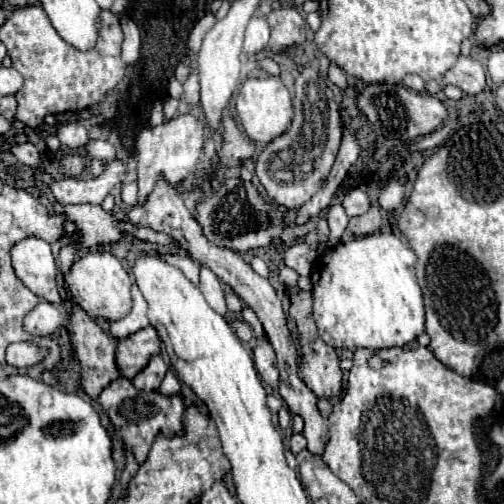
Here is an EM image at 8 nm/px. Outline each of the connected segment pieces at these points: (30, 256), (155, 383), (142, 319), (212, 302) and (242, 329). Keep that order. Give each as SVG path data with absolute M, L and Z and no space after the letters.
M25 238L11 248L17 278L39 298L61 304L57 286L57 264L51 246L41 238Z
M153 356L149 360L149 364L131 382L133 382L133 386L137 390L153 392L153 390L159 388L159 384L161 384L161 380L163 380L163 376L165 376L167 370L169 370L169 366L163 362L163 358L161 356Z
M133 284L131 288L131 294L133 294L133 308L131 312L117 320L117 322L111 322L111 328L109 328L109 334L115 338L115 340L123 340L135 332L139 332L141 328L149 326L149 320L147 320L147 302L145 298L141 296L139 288Z
M201 268L201 280L199 280L199 288L205 296L205 300L209 302L209 306L217 312L221 312L225 316L225 298L223 298L223 284L221 280L217 280L217 276L209 270L209 268Z
M231 322L231 328L235 330L235 334L237 334L243 342L249 342L249 340L253 338L253 330L251 330L251 326L245 324L245 322Z

